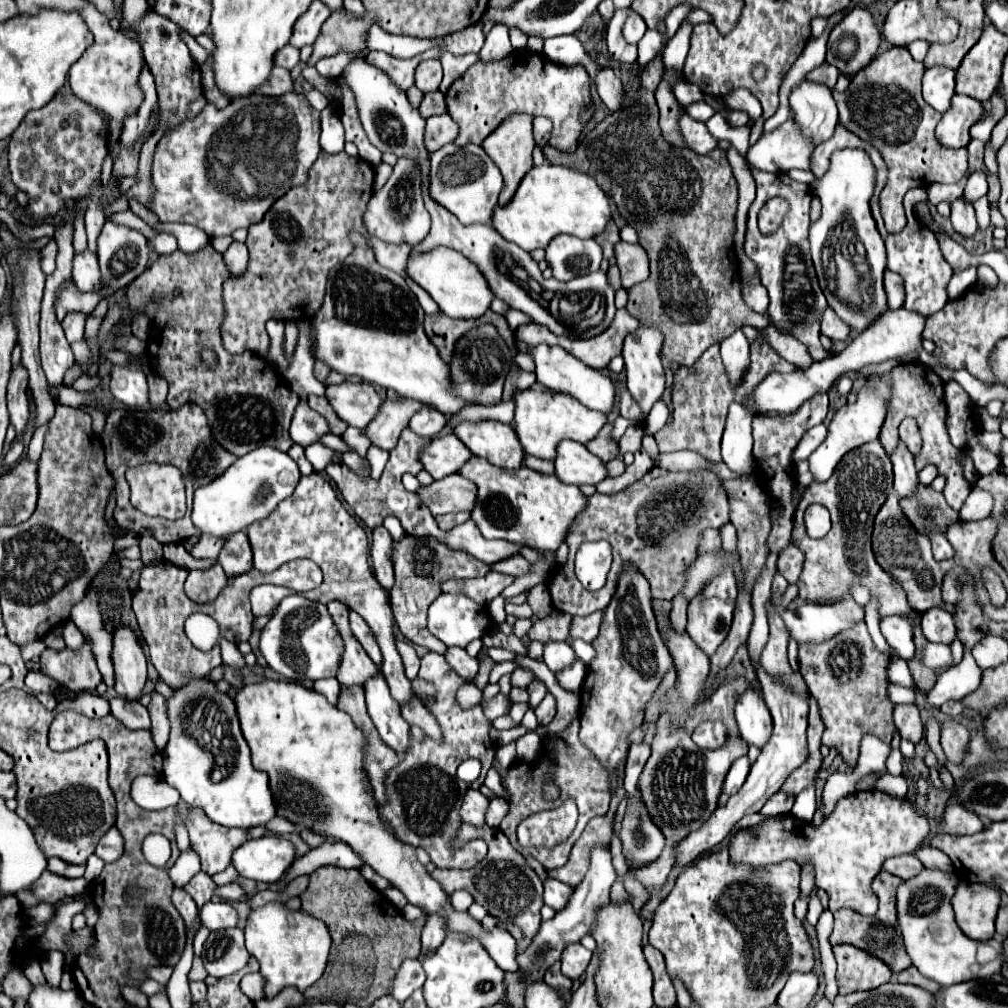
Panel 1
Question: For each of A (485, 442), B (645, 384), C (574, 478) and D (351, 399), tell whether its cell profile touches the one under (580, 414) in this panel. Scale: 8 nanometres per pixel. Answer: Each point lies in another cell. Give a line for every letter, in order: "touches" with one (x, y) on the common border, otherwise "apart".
A: touches (518, 439)
B: apart
C: touches (563, 440)
D: apart

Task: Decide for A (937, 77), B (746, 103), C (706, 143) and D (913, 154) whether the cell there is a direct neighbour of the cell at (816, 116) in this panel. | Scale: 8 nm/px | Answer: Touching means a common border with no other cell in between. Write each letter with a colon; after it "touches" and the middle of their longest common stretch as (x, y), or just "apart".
A: apart
B: apart
C: apart
D: touches (836, 105)

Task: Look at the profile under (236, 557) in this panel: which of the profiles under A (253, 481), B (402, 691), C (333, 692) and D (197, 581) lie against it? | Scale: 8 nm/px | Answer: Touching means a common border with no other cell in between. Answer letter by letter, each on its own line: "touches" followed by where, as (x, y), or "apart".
A: touches (237, 533)
B: touches (251, 548)
C: apart
D: touches (222, 568)

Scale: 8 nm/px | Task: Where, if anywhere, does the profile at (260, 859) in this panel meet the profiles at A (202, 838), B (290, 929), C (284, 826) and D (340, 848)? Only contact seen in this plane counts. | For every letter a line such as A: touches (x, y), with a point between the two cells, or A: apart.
A: touches (236, 849)
B: apart
C: touches (275, 834)
D: touches (274, 882)

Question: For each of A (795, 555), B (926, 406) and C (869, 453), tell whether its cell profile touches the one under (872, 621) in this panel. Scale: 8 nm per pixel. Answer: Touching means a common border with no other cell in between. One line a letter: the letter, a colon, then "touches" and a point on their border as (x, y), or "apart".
A: apart
B: apart
C: touches (878, 606)

